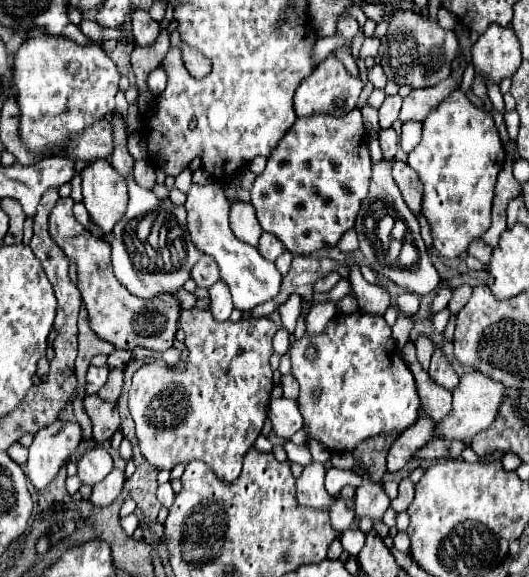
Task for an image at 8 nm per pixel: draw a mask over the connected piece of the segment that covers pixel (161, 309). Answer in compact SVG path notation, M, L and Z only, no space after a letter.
M60 198L50 212L48 232L52 240L64 250L70 262L76 262L78 288L82 292L82 302L88 310L92 332L104 340L114 344L120 350L134 350L136 346L144 346L156 352L164 352L172 346L176 334L176 320L180 316L180 304L174 294L158 294L152 300L138 298L130 294L114 276L110 262L110 244L88 230L84 230L72 214L74 200Z

